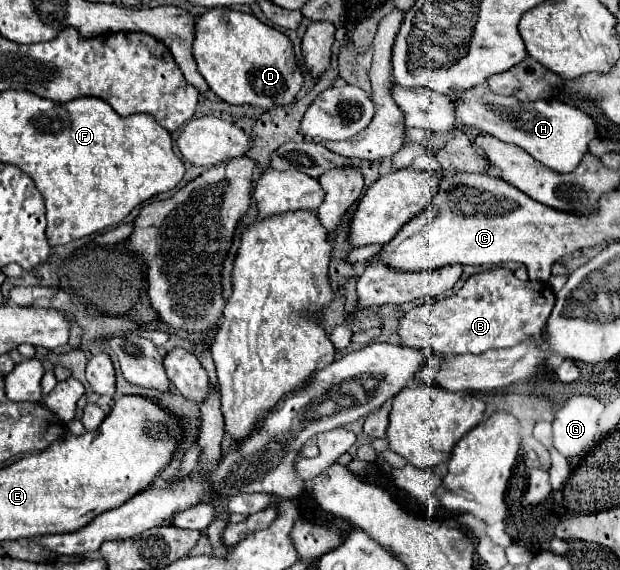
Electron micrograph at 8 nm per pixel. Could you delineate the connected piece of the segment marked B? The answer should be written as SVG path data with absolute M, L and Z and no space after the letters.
M497 266L469 276L457 294L413 308L399 320L397 332L403 344L411 348L427 348L435 354L483 354L539 334L553 304L555 294L549 284L537 280L521 282L509 268Z

